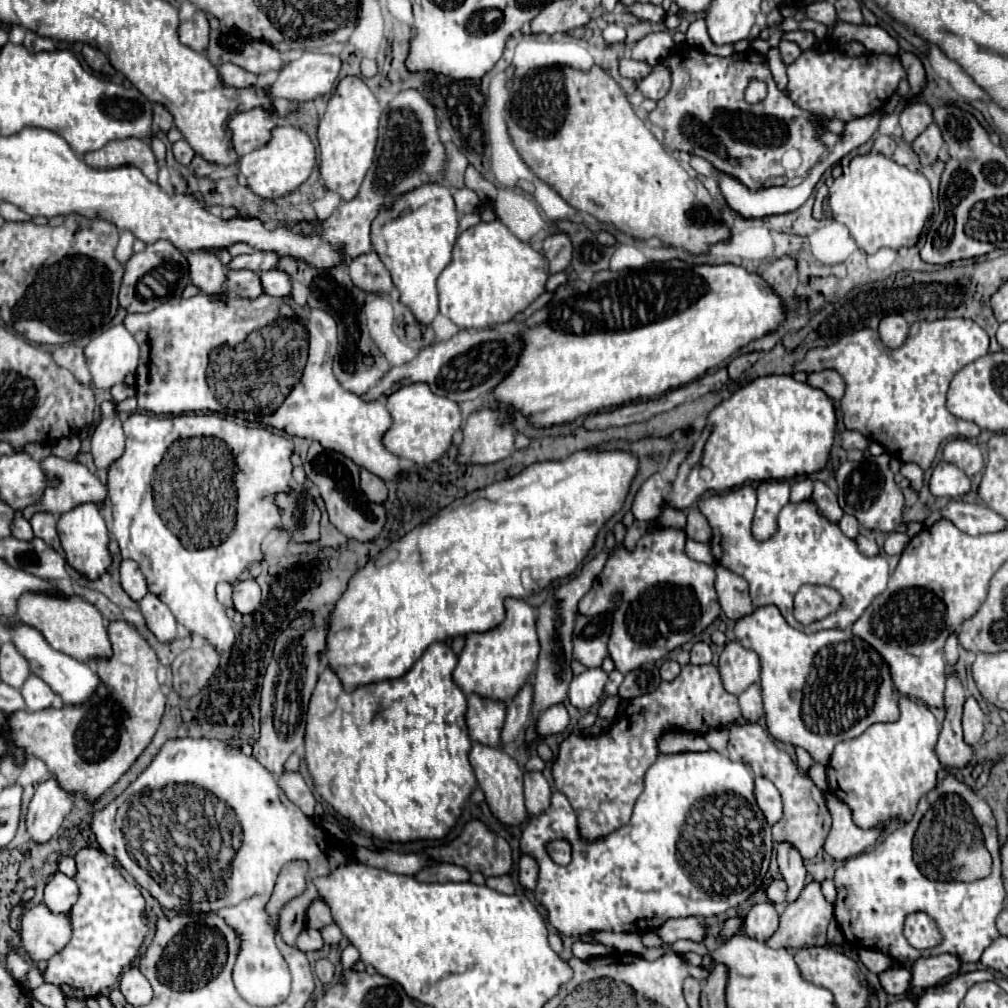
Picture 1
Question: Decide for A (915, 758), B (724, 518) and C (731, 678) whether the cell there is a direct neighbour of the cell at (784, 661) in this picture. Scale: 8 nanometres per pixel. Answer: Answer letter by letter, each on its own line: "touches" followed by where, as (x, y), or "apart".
A: touches (864, 730)
B: touches (797, 628)
C: touches (756, 654)

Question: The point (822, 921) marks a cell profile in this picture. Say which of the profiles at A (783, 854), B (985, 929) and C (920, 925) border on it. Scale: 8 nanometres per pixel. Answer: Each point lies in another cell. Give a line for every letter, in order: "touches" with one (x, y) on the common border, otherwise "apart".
A: touches (798, 895)
B: touches (833, 911)
C: apart

